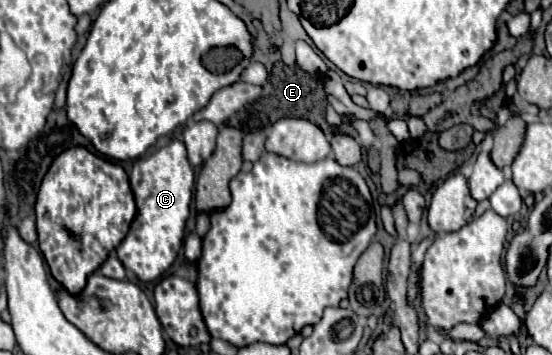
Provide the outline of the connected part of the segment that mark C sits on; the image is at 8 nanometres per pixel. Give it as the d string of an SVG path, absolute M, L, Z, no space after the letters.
M173 140L169 146L159 148L155 154L139 158L129 178L139 212L135 222L131 224L129 234L123 238L123 242L117 246L115 252L127 270L131 270L139 280L151 282L173 264L173 260L181 250L185 236L185 222L193 198L195 174L187 160L183 142Z

